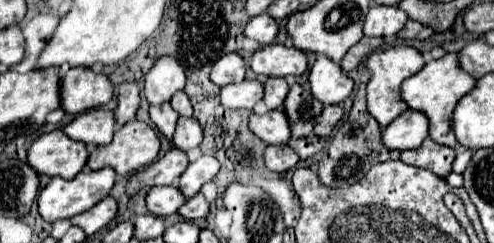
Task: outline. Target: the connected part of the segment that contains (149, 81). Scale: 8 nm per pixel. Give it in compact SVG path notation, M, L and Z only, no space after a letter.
M162 57L144 77L144 97L150 105L168 103L174 93L184 89L184 83L186 77L180 63L176 63L172 57Z

